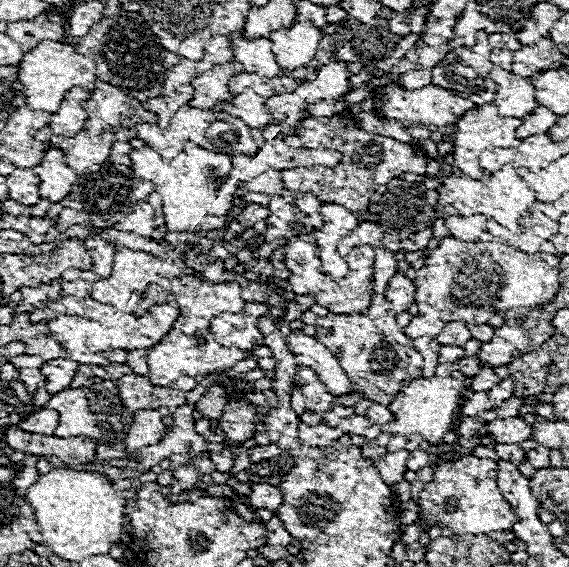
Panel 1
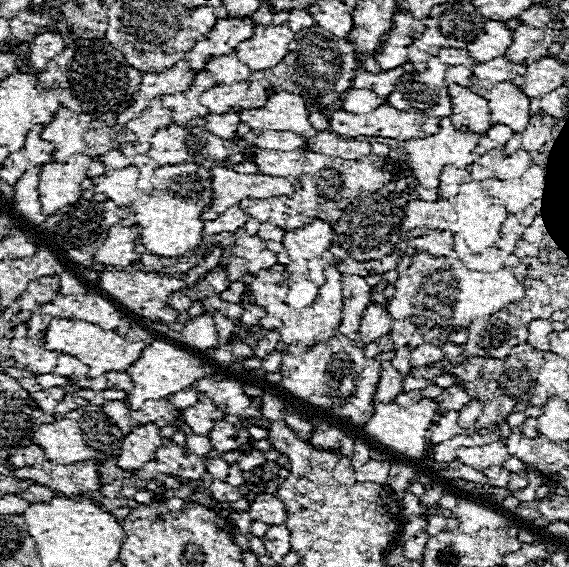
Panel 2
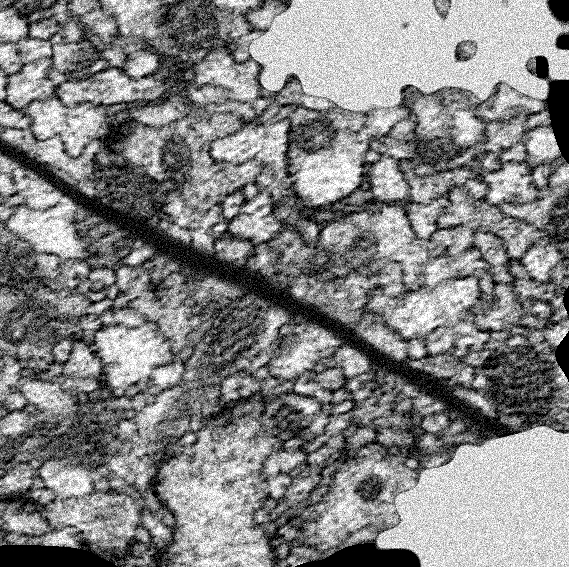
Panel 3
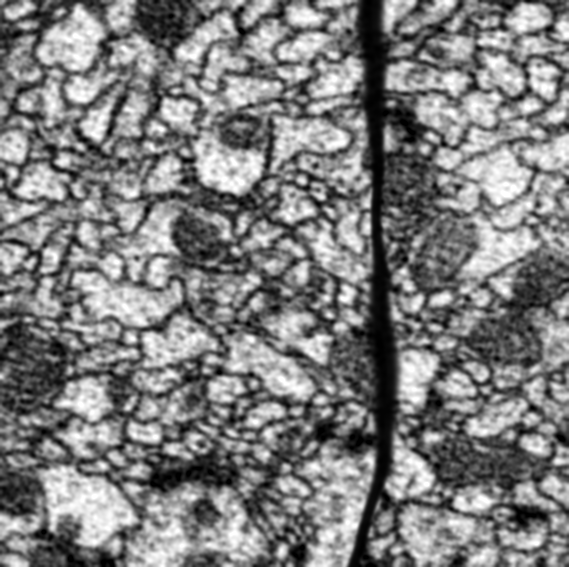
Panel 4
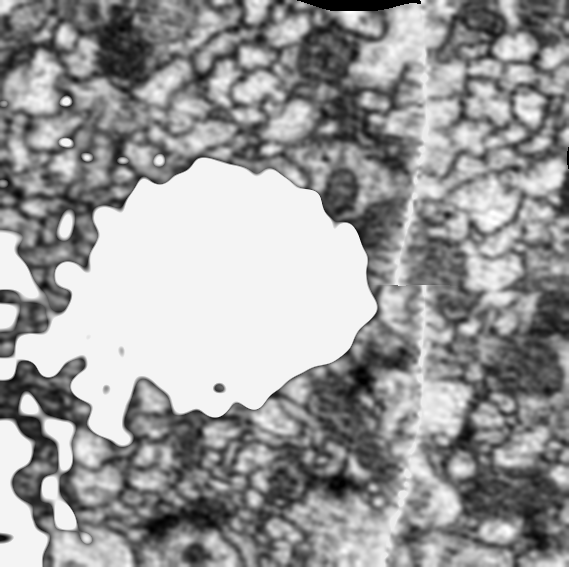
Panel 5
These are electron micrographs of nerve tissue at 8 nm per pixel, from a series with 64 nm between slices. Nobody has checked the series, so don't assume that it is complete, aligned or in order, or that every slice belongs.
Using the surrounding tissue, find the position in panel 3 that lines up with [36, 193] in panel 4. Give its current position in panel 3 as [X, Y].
[515, 196]

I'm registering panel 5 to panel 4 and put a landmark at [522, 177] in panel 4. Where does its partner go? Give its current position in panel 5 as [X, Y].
[509, 205]

